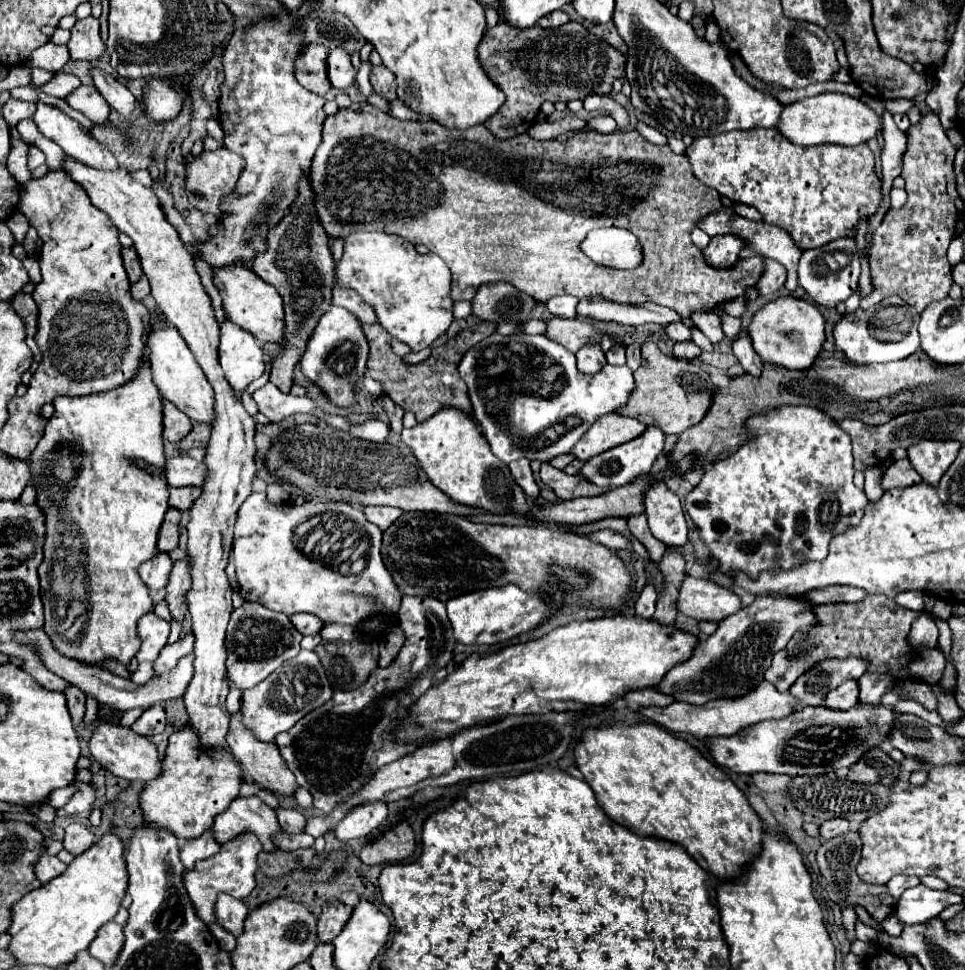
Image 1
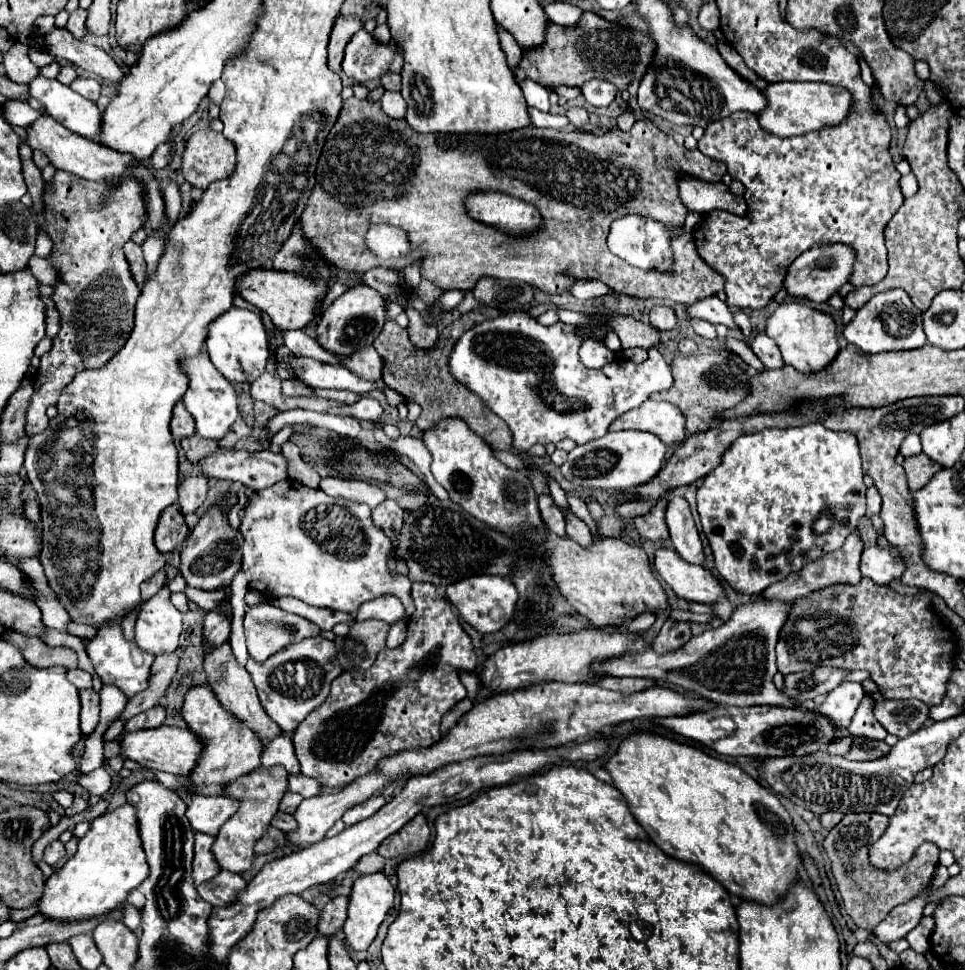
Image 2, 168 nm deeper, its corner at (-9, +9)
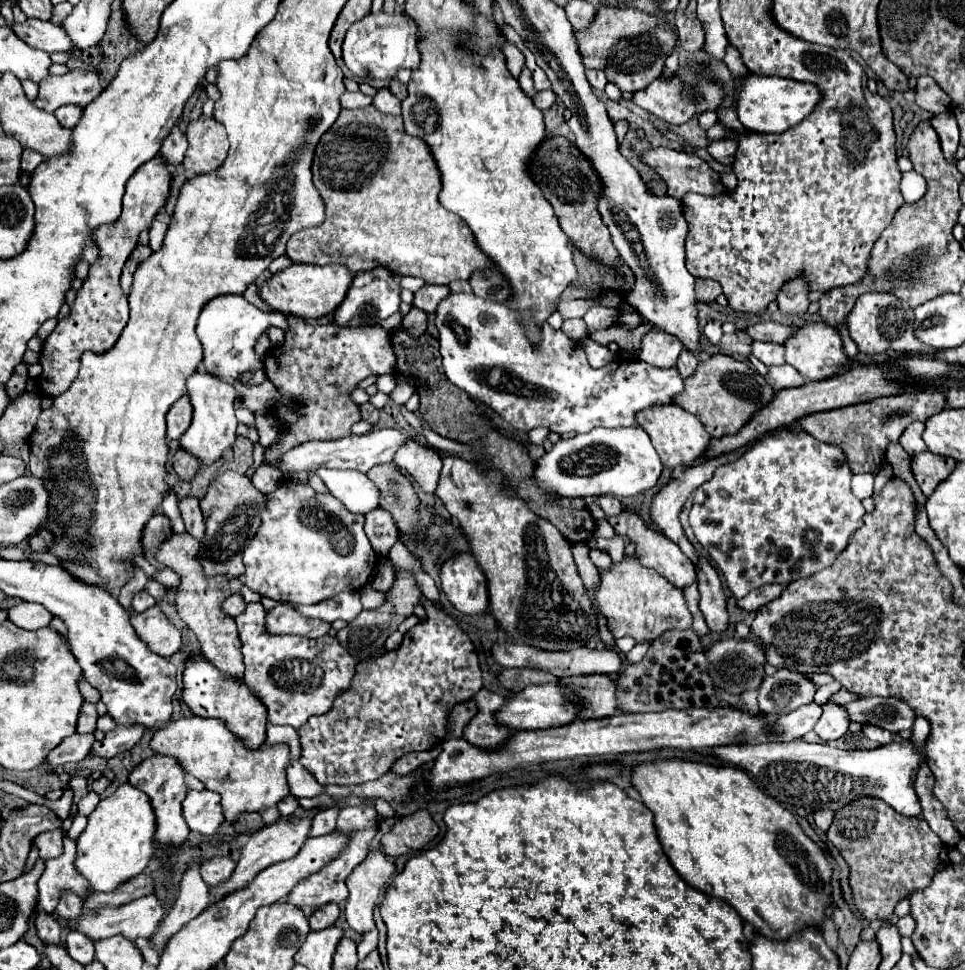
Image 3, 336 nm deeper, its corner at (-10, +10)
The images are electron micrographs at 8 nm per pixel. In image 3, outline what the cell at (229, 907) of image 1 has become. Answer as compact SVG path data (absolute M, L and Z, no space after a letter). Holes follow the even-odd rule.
M212 857L206 861L206 867L202 867L202 877L206 879L208 887L216 887L230 879L234 869L236 863L230 857Z

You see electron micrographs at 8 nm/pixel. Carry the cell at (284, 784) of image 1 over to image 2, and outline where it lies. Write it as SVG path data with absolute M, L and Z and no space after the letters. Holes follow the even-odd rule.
M229 640L225 644L221 644L221 646L207 646L207 644L203 644L203 648L205 648L203 668L205 668L205 674L207 674L207 684L213 688L213 692L219 698L219 702L231 714L235 714L239 720L243 720L253 732L257 732L261 736L263 746L267 746L275 736L281 734L281 728L277 728L277 724L273 724L273 720L269 720L267 712L261 708L261 704L257 700L255 686L251 682L251 676L249 676L249 672L243 666L237 664L237 660L233 656L233 650L229 646Z

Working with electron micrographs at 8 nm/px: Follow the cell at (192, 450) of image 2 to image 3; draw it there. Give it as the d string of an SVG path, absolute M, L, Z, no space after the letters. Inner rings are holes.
M178 449L178 451L172 455L170 463L172 463L174 471L178 473L178 477L184 479L184 481L190 481L190 479L196 475L196 471L200 469L200 461L196 459L196 455L190 455L190 453L184 451L184 449Z

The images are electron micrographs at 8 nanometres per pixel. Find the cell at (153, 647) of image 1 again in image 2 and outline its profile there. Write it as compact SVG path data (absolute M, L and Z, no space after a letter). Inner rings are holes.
M163 586L151 600L141 604L135 622L135 642L139 648L159 656L175 652L181 634L181 612L169 600L169 588Z

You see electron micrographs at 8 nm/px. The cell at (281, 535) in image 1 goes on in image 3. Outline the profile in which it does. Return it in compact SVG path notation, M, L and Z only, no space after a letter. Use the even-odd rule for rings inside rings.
M282 483L266 499L266 509L262 513L262 525L250 545L244 551L246 571L240 575L240 583L252 591L276 599L302 605L314 605L326 599L332 599L344 591L360 591L374 573L378 555L372 549L364 533L364 517L352 511L346 511L338 499L332 495L320 495L306 483Z

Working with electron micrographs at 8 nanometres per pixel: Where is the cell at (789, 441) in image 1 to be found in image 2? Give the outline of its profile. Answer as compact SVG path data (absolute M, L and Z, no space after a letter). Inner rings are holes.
M813 422L813 424L805 424L793 430L761 430L755 434L745 434L741 436L737 442L733 442L733 446L725 452L723 456L725 460L721 460L721 464L709 472L701 484L701 488L697 490L697 512L701 518L701 528L703 534L709 540L709 546L713 550L715 556L715 566L721 574L723 580L727 580L727 584L743 594L759 594L761 590L765 590L769 584L773 582L781 582L785 576L799 572L805 564L819 560L821 556L837 550L843 546L845 538L853 532L853 528L857 526L857 520L861 516L865 516L865 490L867 486L863 484L863 470L861 470L861 456L859 456L859 446L857 446L857 438L849 432L833 432L827 430L821 422ZM819 522L827 524L827 528L823 530L823 526L819 526Z

